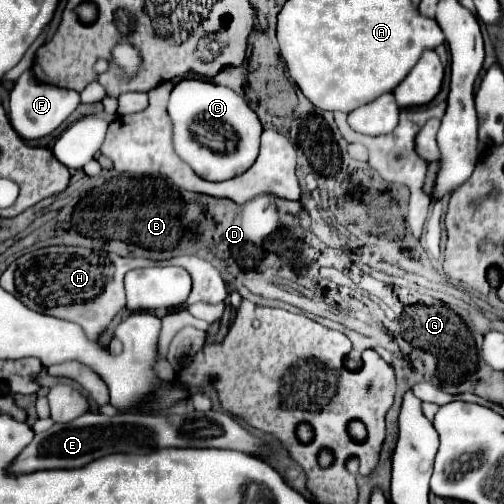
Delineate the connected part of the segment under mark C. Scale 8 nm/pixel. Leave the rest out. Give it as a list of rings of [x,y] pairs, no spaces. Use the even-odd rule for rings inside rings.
[[[198,79],[180,81],[170,93],[168,115],[172,117],[172,123],[174,123],[176,153],[206,181],[226,181],[244,173],[250,165],[254,165],[258,157],[262,125],[258,121],[258,115],[248,107],[248,103],[232,89],[198,81]],[[212,129],[222,129],[222,137],[218,137],[218,131],[212,131]],[[214,135],[216,135],[216,141],[222,141],[222,149],[220,145],[218,149],[204,147],[210,143],[214,145]]]

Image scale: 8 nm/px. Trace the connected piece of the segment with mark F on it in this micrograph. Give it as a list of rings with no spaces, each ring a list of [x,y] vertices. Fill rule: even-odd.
[[[24,71],[10,91],[10,121],[14,131],[24,139],[40,139],[52,133],[80,103],[80,95],[70,89],[40,83],[32,71]]]

